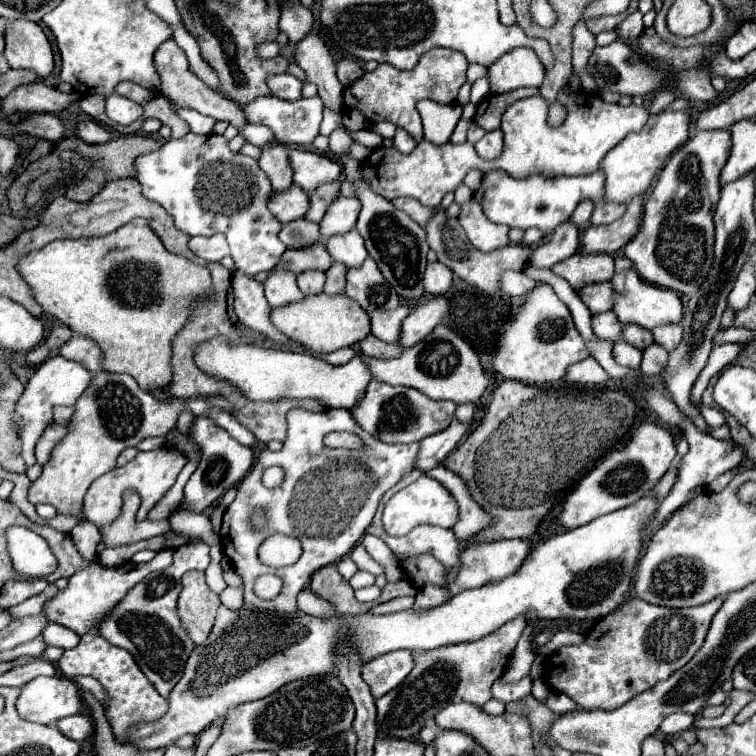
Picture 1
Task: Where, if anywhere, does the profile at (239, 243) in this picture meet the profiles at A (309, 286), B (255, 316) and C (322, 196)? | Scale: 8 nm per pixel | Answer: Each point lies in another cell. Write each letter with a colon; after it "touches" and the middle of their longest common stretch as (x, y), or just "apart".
A: apart
B: touches (244, 273)
C: apart

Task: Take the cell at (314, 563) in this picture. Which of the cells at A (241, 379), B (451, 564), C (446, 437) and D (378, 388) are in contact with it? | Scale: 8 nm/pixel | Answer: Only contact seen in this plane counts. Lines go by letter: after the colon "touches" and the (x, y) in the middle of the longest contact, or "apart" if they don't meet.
A: touches (337, 407)
B: touches (382, 497)
C: touches (415, 454)
D: touches (377, 438)

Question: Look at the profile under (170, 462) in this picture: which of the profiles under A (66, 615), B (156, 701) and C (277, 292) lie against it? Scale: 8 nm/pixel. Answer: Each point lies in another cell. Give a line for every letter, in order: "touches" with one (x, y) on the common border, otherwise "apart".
A: touches (92, 522)
B: apart
C: apart

